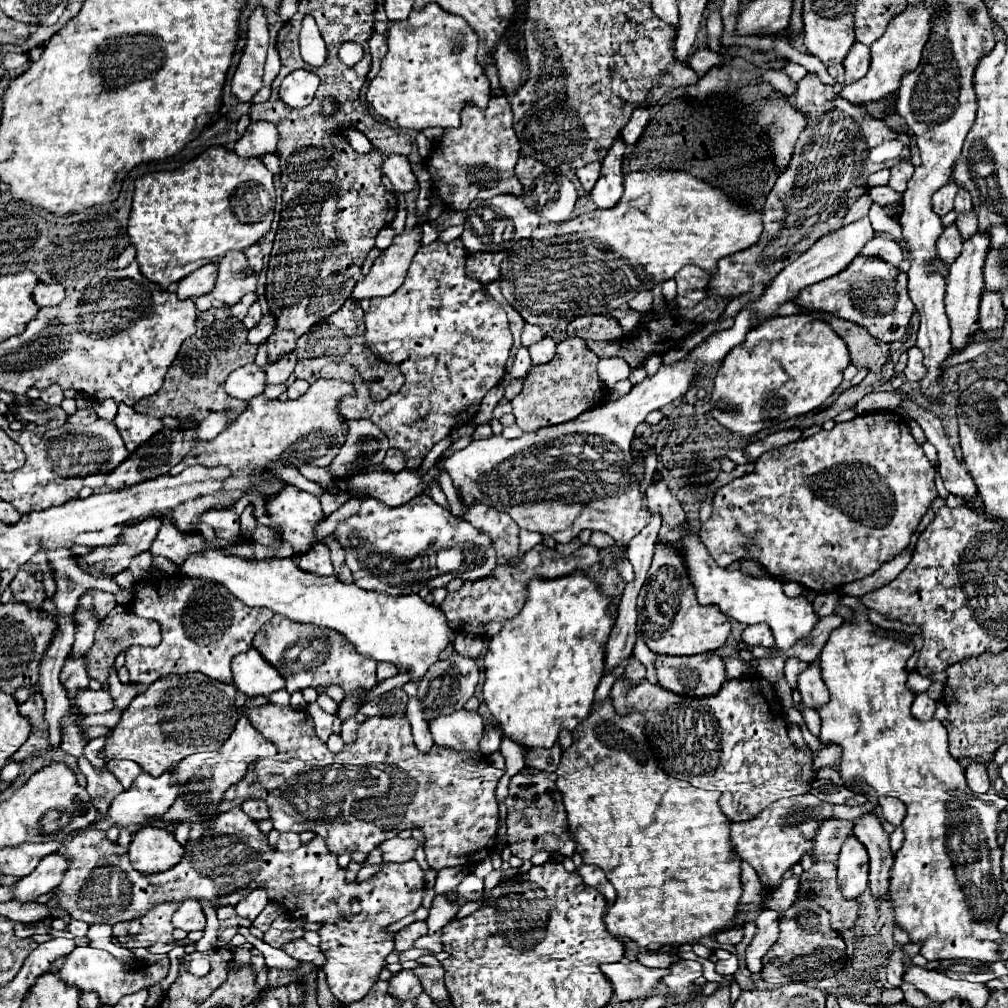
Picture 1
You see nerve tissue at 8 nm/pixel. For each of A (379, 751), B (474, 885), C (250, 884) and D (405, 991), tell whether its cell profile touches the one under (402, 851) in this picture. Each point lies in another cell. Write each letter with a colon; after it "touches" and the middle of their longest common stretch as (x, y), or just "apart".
A: touches (386, 839)
B: apart
C: touches (399, 862)
D: apart

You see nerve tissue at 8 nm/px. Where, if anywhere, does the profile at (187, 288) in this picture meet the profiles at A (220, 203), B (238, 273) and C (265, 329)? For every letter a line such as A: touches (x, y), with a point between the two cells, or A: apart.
A: touches (196, 270)
B: touches (216, 278)
C: apart

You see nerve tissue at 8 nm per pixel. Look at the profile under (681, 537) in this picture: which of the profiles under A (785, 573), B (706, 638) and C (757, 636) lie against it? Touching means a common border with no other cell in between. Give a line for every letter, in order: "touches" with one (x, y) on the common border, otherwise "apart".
A: touches (709, 552)
B: touches (691, 582)
C: touches (768, 626)

